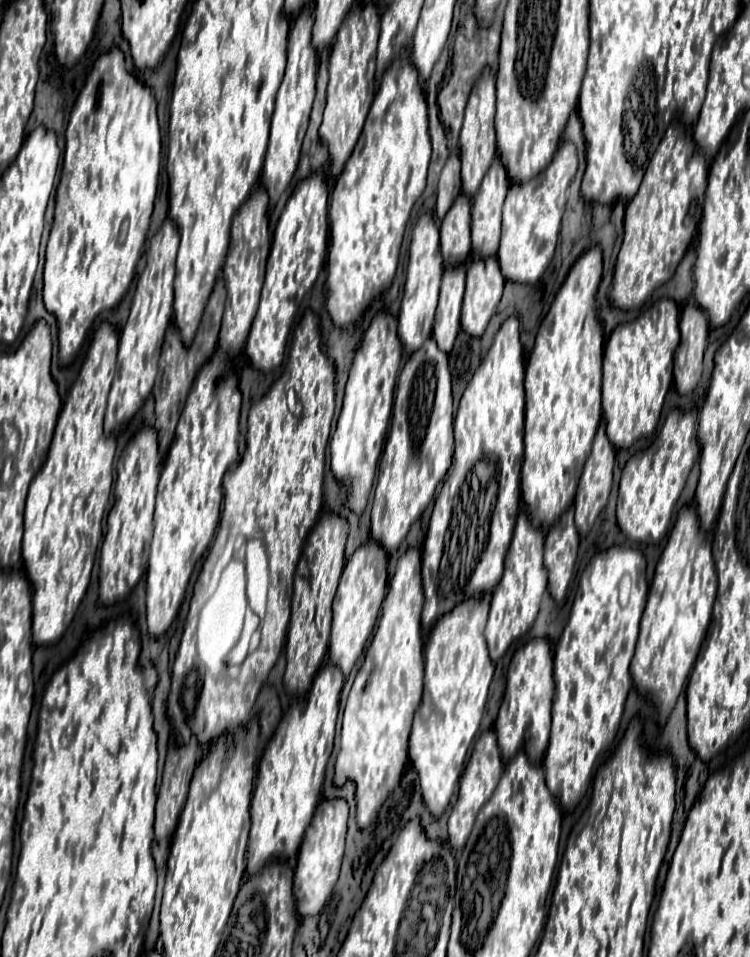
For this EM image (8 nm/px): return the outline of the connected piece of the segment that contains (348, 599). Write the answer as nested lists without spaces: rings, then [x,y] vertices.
[[[369,539],[347,559],[343,575],[339,579],[337,595],[333,599],[329,657],[345,675],[349,675],[351,667],[363,653],[367,639],[371,637],[371,631],[375,627],[385,597],[385,587],[387,587],[387,553],[385,549],[381,549],[381,545],[377,545],[377,541]]]

